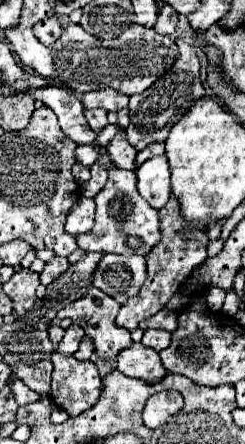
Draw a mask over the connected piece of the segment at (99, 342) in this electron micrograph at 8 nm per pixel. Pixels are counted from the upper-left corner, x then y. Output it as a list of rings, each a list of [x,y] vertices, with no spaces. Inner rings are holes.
[[[88,288],[88,296],[72,302],[68,308],[62,308],[58,312],[58,318],[70,318],[74,324],[80,324],[84,328],[84,332],[88,336],[92,336],[94,344],[96,344],[96,354],[98,358],[102,360],[114,360],[124,348],[130,348],[132,346],[132,338],[130,338],[130,332],[126,328],[116,328],[116,324],[112,324],[112,320],[116,320],[116,312],[120,310],[120,304],[110,298],[108,294],[104,294],[102,290],[98,288]]]

